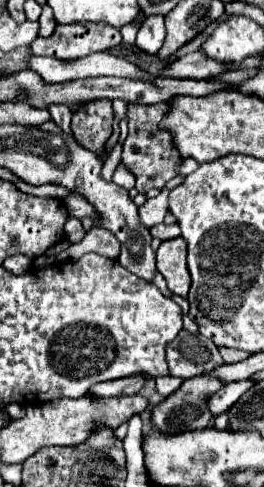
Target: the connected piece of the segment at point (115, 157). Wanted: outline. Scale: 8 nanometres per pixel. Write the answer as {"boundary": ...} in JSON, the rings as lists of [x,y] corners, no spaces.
{"boundary":[[[115,144],[115,148],[113,148],[111,154],[107,156],[107,160],[103,162],[103,170],[101,170],[101,176],[103,176],[107,182],[113,180],[113,172],[115,172],[115,168],[119,166],[119,162],[121,162],[121,144]]]}

